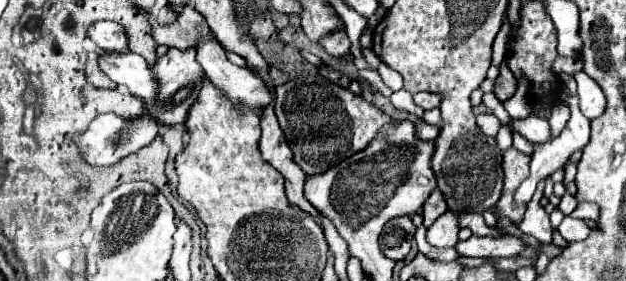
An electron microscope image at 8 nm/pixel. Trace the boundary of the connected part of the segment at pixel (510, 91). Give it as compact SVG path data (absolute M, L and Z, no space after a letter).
M504 60L499 67L499 75L495 80L493 93L501 101L510 99L516 92L517 80L508 67L508 60Z

